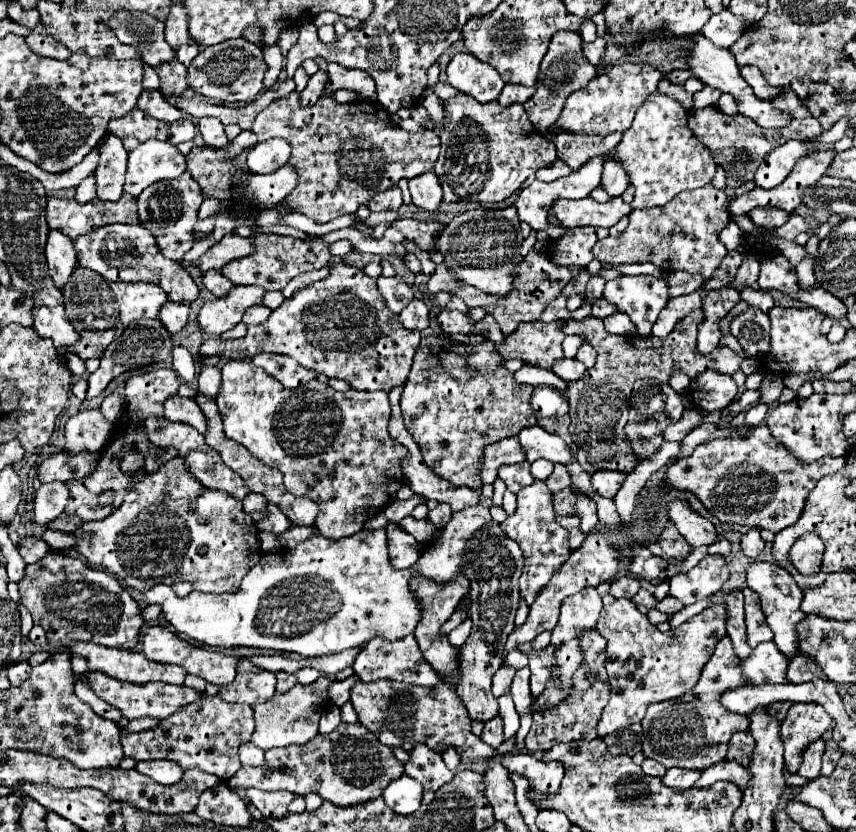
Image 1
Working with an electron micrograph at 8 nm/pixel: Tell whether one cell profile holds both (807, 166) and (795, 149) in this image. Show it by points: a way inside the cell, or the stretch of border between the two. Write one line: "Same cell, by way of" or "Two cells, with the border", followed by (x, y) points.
Two cells, with the border (757, 186), (762, 189), (777, 187), (780, 183), (784, 182), (784, 179), (794, 168), (794, 165), (813, 150)

